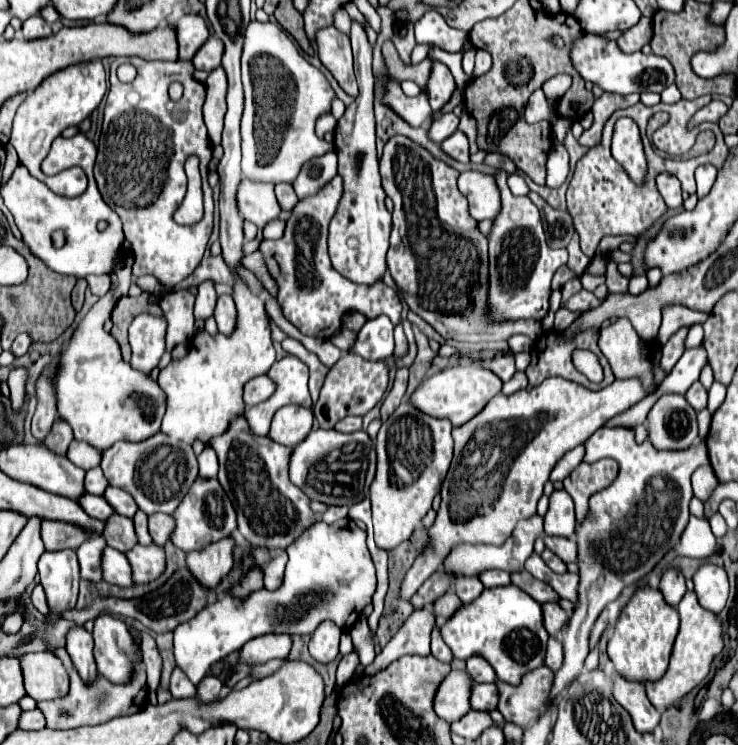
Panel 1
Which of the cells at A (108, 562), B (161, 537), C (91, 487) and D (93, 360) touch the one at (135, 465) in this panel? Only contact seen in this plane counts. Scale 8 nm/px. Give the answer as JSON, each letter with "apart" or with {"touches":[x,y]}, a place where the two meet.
{"A":"apart","B":{"touches":[160,512]},"C":{"touches":[104,475]},"D":{"touches":[130,441]}}

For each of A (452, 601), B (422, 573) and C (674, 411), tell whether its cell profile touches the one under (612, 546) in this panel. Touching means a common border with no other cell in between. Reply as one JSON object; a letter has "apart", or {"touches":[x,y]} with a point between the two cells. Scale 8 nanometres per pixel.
{"A":"apart","B":{"touches":[593,433]},"C":{"touches":[670,449]}}

